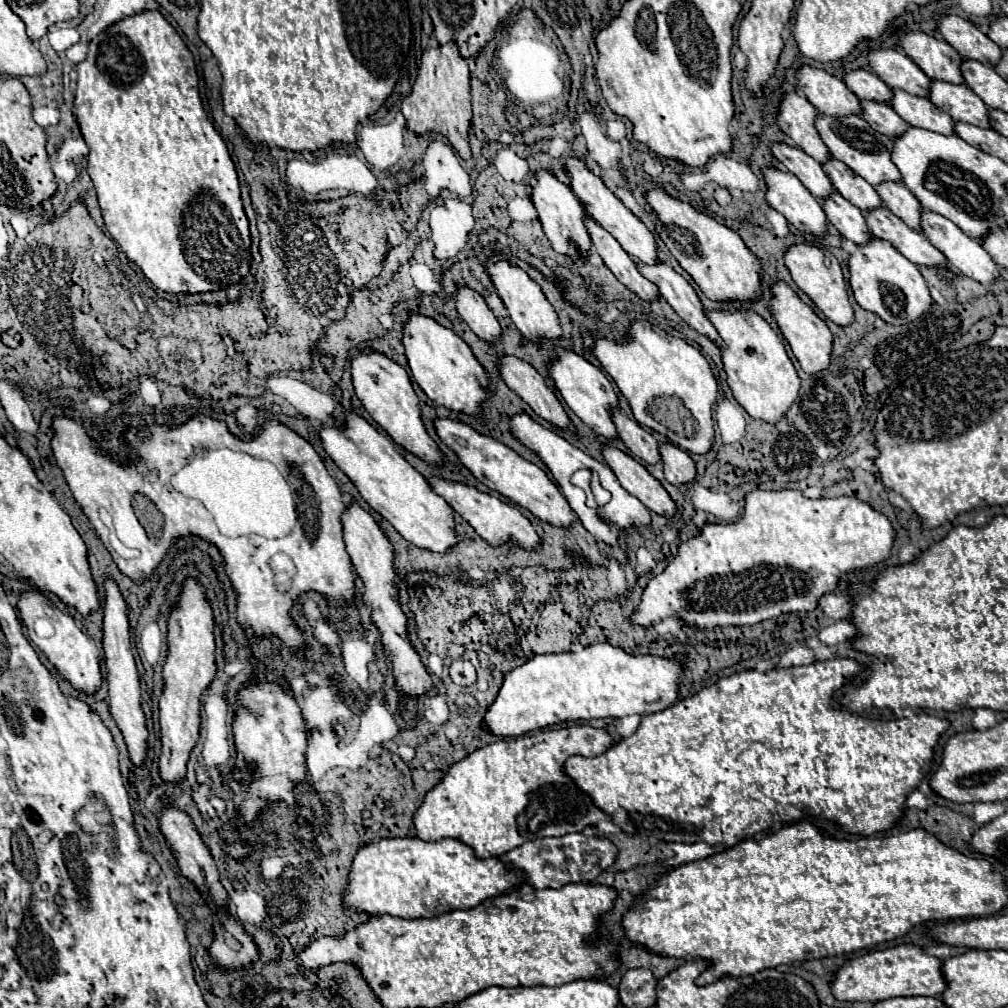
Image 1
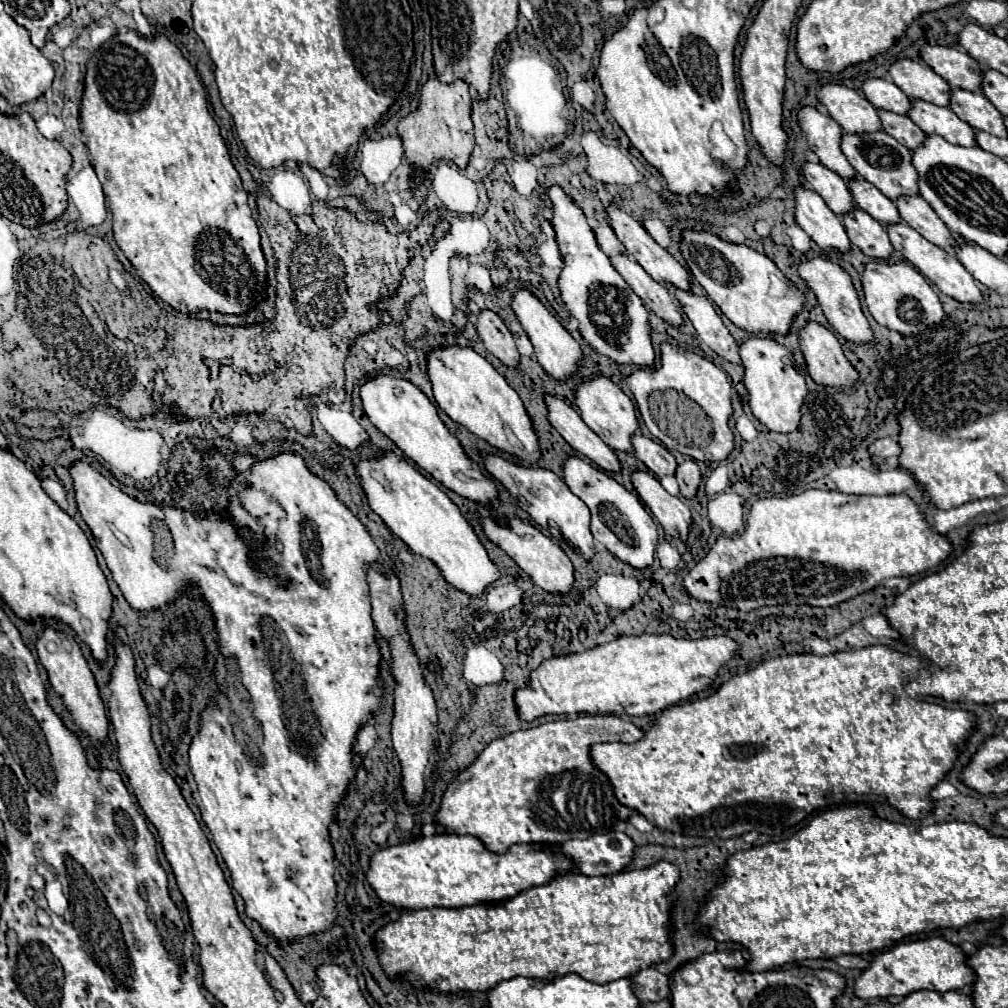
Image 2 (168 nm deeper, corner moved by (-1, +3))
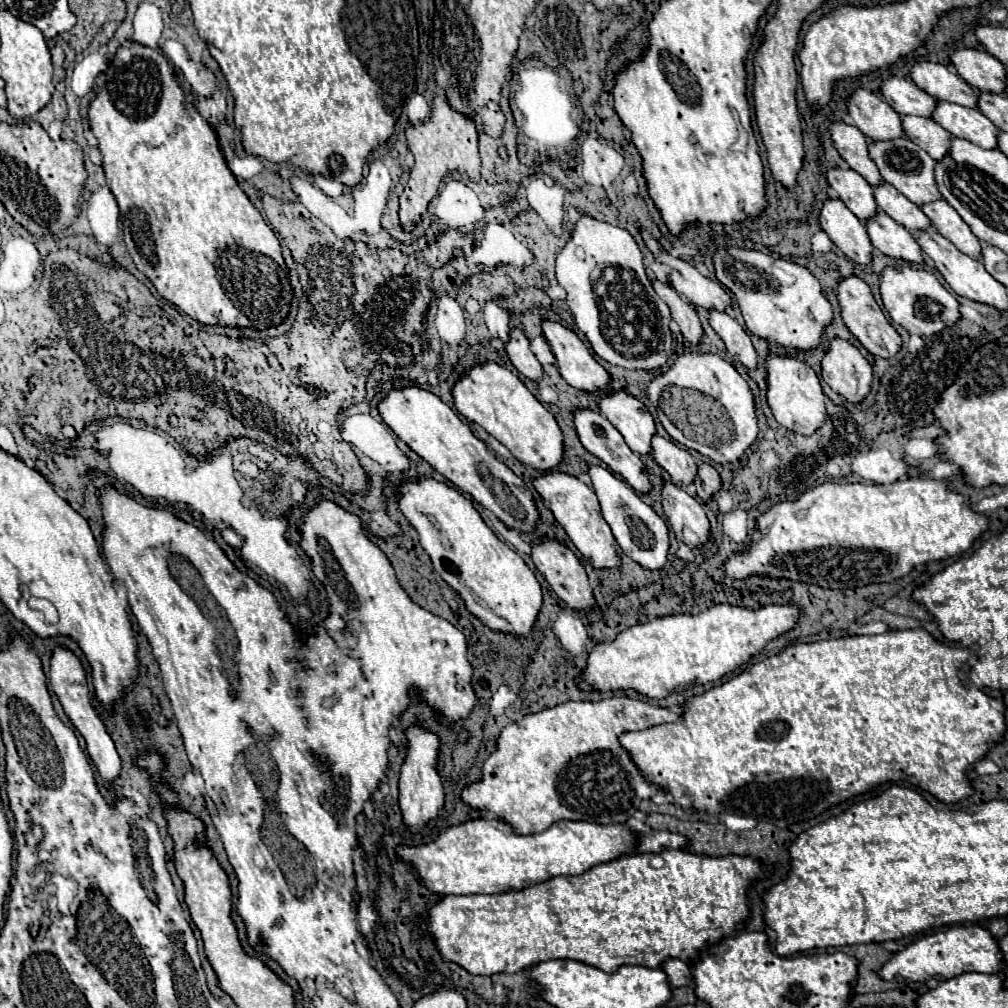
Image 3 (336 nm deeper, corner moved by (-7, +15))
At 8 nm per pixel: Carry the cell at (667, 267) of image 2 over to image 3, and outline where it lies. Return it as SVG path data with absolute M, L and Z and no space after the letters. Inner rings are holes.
M642 232L642 238L644 238L646 246L652 250L652 254L656 256L656 260L672 268L670 284L690 304L702 306L706 310L720 310L720 312L724 312L726 308L732 306L732 300L730 300L728 292L718 282L708 280L692 264L664 252L660 248L660 244L648 232Z

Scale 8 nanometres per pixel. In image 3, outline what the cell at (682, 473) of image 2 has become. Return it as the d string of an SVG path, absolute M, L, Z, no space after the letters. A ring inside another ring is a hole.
M702 464L702 466L698 468L698 476L696 476L696 480L694 480L694 486L696 486L698 496L706 502L706 500L710 500L710 498L722 488L722 480L720 480L718 472L716 472L712 466Z

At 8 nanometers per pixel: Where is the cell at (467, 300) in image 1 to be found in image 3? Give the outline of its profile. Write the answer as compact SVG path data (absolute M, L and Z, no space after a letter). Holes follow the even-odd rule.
M514 328L514 330L510 332L510 340L508 340L508 344L506 344L506 352L508 352L508 356L510 356L510 362L514 364L514 368L516 368L522 376L526 376L528 380L534 380L534 382L542 378L544 370L542 370L540 362L536 360L534 352L530 350L528 338L526 338L518 328Z

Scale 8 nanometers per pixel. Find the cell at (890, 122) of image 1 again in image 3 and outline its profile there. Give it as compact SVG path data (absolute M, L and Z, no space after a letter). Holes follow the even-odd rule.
M902 116L902 124L906 130L906 136L922 150L926 150L936 162L940 162L950 152L952 134L942 126L938 126L932 118Z

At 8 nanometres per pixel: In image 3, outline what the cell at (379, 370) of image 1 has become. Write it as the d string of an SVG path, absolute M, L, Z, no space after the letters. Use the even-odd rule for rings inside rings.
M408 386L402 390L392 390L378 408L382 420L394 430L394 434L406 442L420 458L424 458L436 472L448 478L456 488L468 492L504 526L518 532L534 532L540 514L532 492L504 462L496 460L488 446L478 440L472 430L458 418L458 414L438 396L420 390L418 386Z

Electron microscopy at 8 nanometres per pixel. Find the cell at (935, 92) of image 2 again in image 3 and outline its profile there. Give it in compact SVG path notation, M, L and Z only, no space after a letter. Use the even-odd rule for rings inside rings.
M920 62L910 72L914 84L940 102L952 102L966 108L978 108L978 90L968 86L954 68L944 64Z

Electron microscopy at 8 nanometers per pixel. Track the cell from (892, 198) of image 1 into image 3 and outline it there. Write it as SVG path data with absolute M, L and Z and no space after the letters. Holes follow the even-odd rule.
M936 200L936 202L924 204L920 208L924 208L924 214L930 218L932 226L944 238L948 238L960 252L964 252L966 256L976 258L976 260L982 258L980 240L972 234L970 226L960 218L960 214L946 200Z

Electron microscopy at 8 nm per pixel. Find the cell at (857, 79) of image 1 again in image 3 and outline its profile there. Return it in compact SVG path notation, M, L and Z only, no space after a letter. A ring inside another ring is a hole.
M888 78L882 84L882 96L886 102L900 114L914 114L932 118L932 112L936 108L936 100L928 96L924 90L920 90L912 80L908 78Z

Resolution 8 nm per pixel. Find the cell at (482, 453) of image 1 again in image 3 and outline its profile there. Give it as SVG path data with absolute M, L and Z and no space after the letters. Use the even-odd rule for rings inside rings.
M546 472L538 478L534 478L534 488L536 492L544 498L544 504L552 510L554 518L564 526L566 534L570 536L570 540L574 542L574 546L578 548L578 552L592 562L594 570L604 570L604 568L616 568L620 566L620 554L614 546L616 538L610 530L610 526L606 524L606 520L600 514L600 504L596 494L578 478L568 476L564 472Z

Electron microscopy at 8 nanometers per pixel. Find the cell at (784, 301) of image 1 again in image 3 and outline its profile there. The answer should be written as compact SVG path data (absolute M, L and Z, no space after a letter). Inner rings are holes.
M834 338L822 360L822 378L846 402L860 404L872 388L874 374L870 362L854 344Z

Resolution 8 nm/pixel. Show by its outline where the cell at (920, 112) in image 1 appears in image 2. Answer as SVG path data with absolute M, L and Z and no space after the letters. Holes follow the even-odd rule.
M912 100L912 108L908 112L910 120L920 126L926 134L938 134L952 144L974 146L974 128L960 120L950 108L936 106L926 100Z

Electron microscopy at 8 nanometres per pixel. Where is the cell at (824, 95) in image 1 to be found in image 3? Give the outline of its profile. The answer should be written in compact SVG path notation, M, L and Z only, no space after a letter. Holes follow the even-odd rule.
M856 90L848 100L848 114L856 128L870 140L904 138L904 128L898 112L878 94Z

